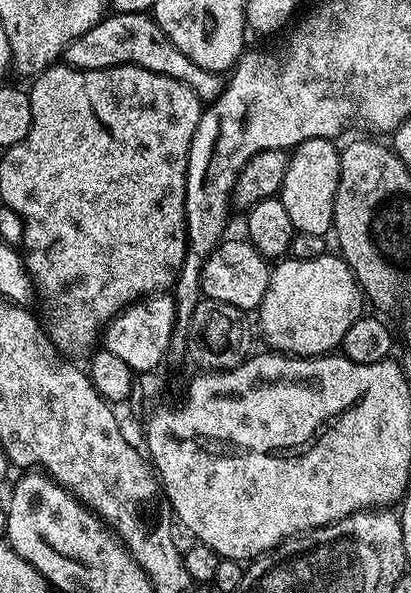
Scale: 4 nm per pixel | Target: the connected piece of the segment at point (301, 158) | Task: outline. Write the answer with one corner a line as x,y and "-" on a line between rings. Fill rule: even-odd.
329,137
305,139
305,143
290,150
285,179
277,196
281,203
285,203
289,223
293,223
296,233
327,237
332,232
335,223
333,203
337,195
337,183
341,171
339,162
341,149
335,144
336,142

